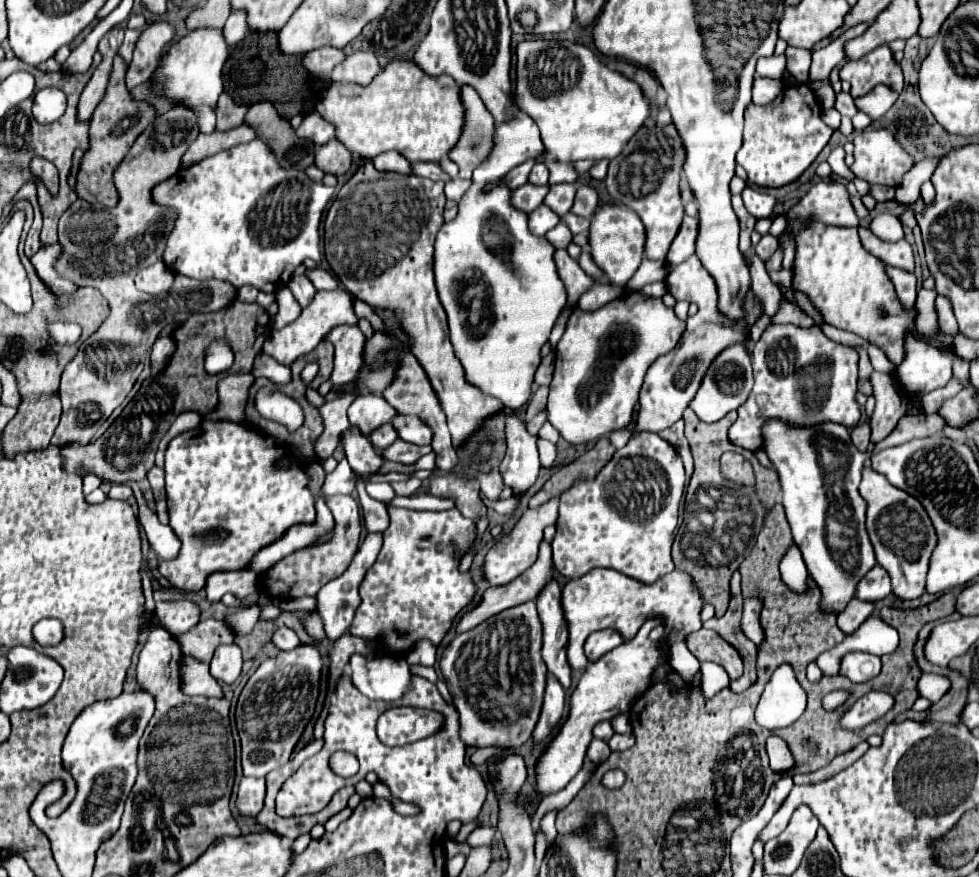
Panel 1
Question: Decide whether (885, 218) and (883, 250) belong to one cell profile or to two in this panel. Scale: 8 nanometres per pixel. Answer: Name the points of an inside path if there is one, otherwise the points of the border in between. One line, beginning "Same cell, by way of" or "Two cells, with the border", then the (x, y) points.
Two cells, with the border (869, 227), (878, 237), (880, 237), (880, 239), (883, 239), (884, 241), (896, 242), (904, 238)

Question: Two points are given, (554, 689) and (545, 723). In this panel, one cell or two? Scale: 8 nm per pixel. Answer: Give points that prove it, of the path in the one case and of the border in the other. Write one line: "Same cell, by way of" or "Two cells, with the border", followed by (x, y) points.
Same cell, by way of (554, 703), (544, 720)

